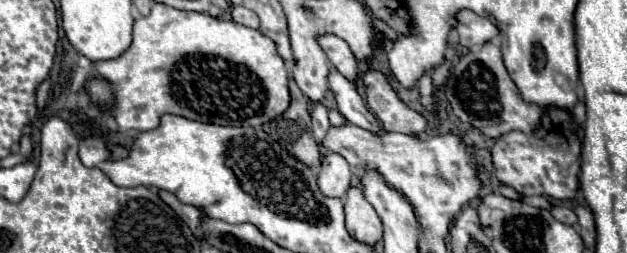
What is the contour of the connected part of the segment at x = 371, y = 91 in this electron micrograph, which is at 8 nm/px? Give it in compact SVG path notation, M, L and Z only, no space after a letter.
M368 68L358 82L364 88L368 108L376 114L382 128L408 128L408 134L422 134L426 130L428 120L398 98L380 70Z

